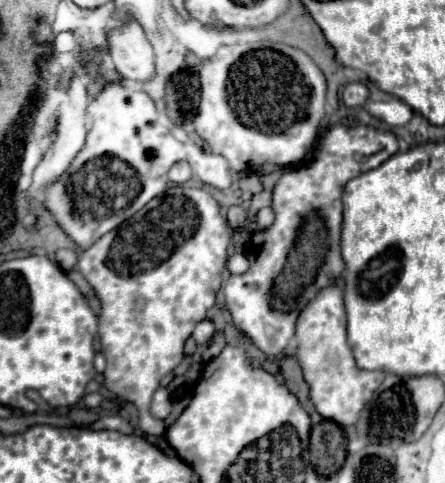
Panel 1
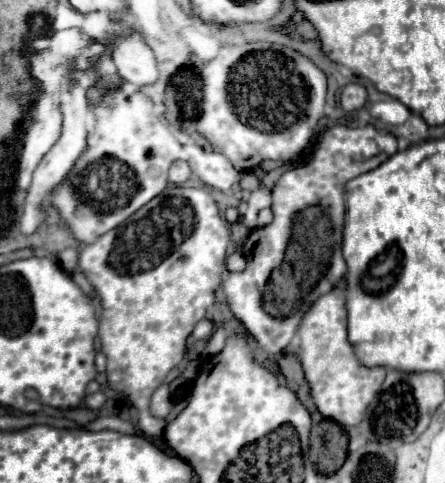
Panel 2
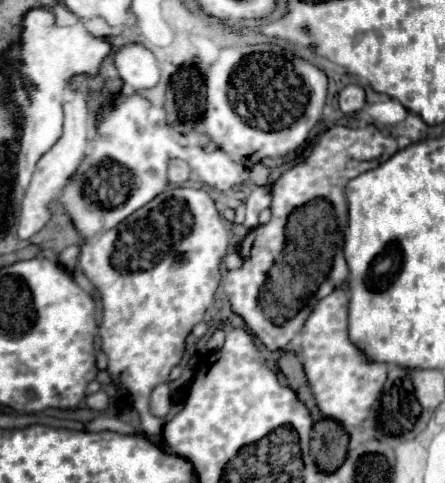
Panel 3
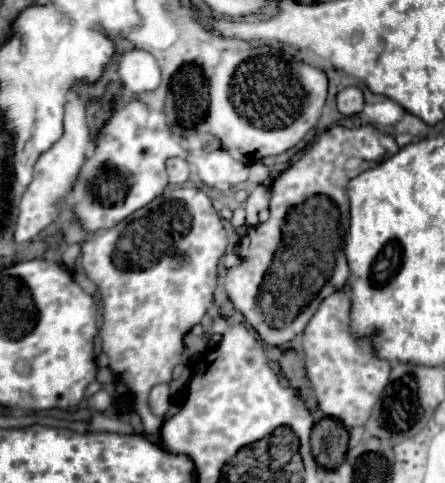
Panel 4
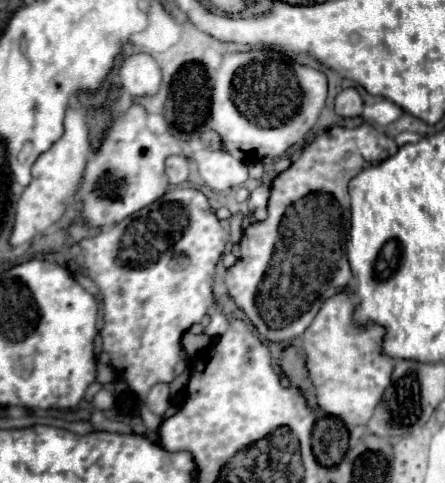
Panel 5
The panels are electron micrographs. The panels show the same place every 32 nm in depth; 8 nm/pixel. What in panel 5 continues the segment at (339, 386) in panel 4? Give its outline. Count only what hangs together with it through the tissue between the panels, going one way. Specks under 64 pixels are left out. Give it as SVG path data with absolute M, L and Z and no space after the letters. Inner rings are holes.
M346 292L330 296L302 334L302 342L308 376L316 388L318 406L326 414L340 418L346 426L360 426L370 420L376 404L380 402L394 368L394 360L384 360L384 356L380 356L380 348L376 348L380 328L360 332L360 328L352 324L352 308L354 300Z

